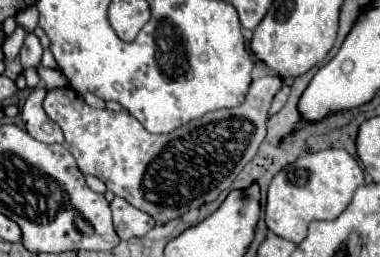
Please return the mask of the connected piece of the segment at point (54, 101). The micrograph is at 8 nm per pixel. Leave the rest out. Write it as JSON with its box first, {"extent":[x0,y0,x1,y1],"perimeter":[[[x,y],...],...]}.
{"extent":[43,77,281,223],"perimeter":[[[281,77],[255,79],[241,105],[207,113],[165,135],[145,131],[127,111],[115,113],[89,107],[71,87],[47,91],[43,109],[51,121],[63,129],[65,145],[83,175],[111,181],[105,185],[113,195],[149,213],[155,221],[167,223],[183,217],[191,209],[215,201],[221,191],[231,187],[233,179],[245,163],[251,161],[265,139],[267,111],[281,87]]]}

